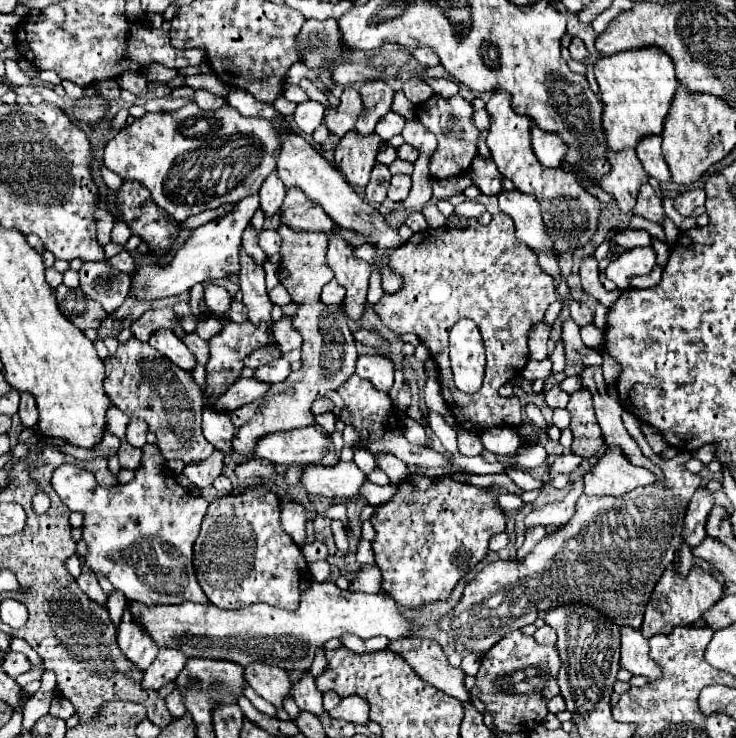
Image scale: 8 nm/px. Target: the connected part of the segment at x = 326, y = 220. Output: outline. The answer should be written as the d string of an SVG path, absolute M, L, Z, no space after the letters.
M299 188L287 190L279 222L299 232L309 230L329 232L335 226L335 222L325 214L325 210L315 202L311 202Z

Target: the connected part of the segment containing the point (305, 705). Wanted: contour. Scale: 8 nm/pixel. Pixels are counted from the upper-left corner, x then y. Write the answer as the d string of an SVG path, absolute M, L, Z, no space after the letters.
M309 670L291 686L291 696L295 698L299 710L307 710L307 712L313 712L315 716L321 716L323 712L321 692L315 684L315 676Z

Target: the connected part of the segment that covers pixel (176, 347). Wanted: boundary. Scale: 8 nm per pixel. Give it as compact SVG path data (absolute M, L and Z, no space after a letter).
M157 330L151 338L149 344L159 350L163 356L167 356L171 362L181 366L183 370L193 370L195 366L195 356L187 350L187 346L171 332L171 330Z

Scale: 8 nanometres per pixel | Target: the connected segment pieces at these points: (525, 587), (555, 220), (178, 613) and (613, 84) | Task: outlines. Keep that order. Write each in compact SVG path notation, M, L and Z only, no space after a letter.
M623 412L623 422L627 432L635 438L641 452L663 470L663 480L655 482L647 488L635 488L623 496L617 498L599 498L599 496L587 496L583 494L577 500L577 510L573 518L547 532L547 536L529 552L523 560L509 558L509 560L495 560L487 564L477 578L473 578L465 590L457 606L445 614L437 628L445 634L449 634L455 640L461 640L467 650L471 650L477 656L483 656L491 646L495 646L505 634L513 630L521 630L527 624L533 624L539 614L545 614L549 608L557 608L557 604L587 604L595 610L599 610L603 616L607 616L611 622L619 626L641 626L645 606L649 602L649 596L659 580L659 576L665 572L665 568L673 562L675 550L683 546L683 518L687 504L691 502L695 490L701 486L701 474L693 474L685 468L685 462L691 458L689 452L679 452L675 458L661 458L653 452L653 448L647 444L645 434L641 430L641 422L631 414Z
M493 90L491 100L487 102L487 112L491 116L491 130L487 136L487 146L491 150L491 158L499 172L509 178L519 192L533 194L541 202L543 220L551 230L551 238L555 238L555 248L563 254L569 248L583 246L597 228L599 216L599 200L593 198L573 172L565 172L563 168L545 168L533 154L531 148L531 128L533 120L529 116L519 116L513 112L511 94L503 90Z
M313 582L301 594L299 608L295 612L281 610L267 604L253 604L239 610L221 610L211 604L183 602L179 606L143 606L129 602L131 612L151 634L157 646L181 648L189 658L223 658L247 666L255 660L277 664L281 668L307 670L313 662L313 648L323 646L331 638L341 634L357 634L367 640L371 636L385 636L389 640L407 638L417 628L397 610L397 604L385 592L355 594L341 590L333 582Z
M645 46L603 56L595 64L595 78L599 84L599 98L603 102L601 122L609 148L635 148L641 136L661 134L663 118L667 116L671 98L677 90L675 66L663 50L657 46Z

